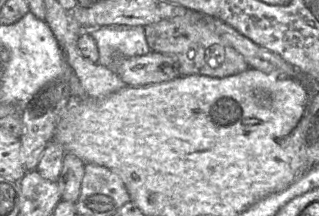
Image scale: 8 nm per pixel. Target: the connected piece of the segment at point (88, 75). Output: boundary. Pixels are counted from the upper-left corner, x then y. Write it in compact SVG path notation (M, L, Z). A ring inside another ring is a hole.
M77 43L65 46L63 52L69 66L80 81L87 98L101 99L125 86L113 69L84 58Z

